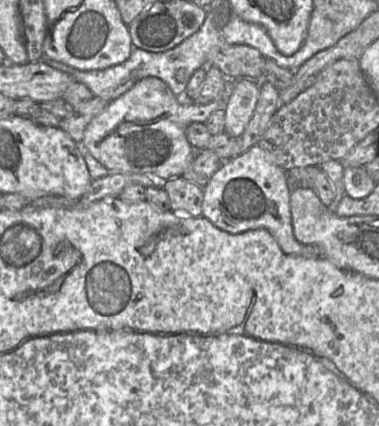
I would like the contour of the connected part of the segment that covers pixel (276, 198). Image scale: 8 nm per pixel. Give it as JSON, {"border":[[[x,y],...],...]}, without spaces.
{"border":[[[259,145],[225,161],[203,191],[202,217],[219,229],[231,234],[266,229],[285,254],[291,257],[324,258],[323,250],[318,245],[303,245],[296,240],[291,220],[287,171]]]}

